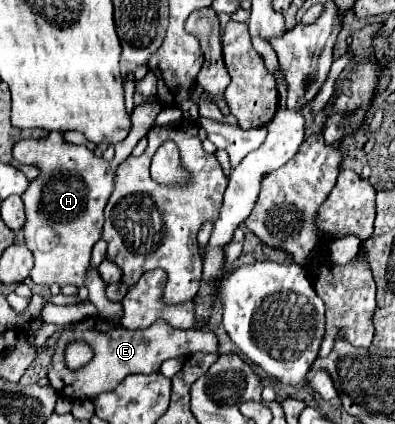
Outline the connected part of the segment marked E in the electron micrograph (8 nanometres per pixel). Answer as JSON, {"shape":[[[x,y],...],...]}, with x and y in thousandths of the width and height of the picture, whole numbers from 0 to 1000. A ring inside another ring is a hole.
{"shape":[[[228,748],[208,752],[187,776],[162,776],[157,795],[142,809],[142,828],[132,842],[132,861],[122,875],[127,908],[152,927],[157,903],[162,913],[182,913],[192,936],[203,941],[238,941],[263,922],[294,917],[294,908],[334,880],[395,880],[405,866],[405,851],[446,847],[446,842],[476,842],[481,833],[552,833],[552,800],[547,785],[532,776],[435,776],[420,757],[395,757],[375,776],[359,781],[324,781],[314,771],[278,771],[258,748]],[[182,804],[213,804],[233,818],[238,842],[223,861],[208,861],[203,870],[172,870],[162,851],[162,823]]]}

